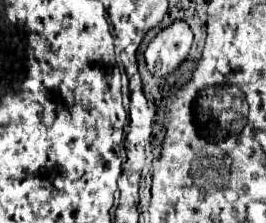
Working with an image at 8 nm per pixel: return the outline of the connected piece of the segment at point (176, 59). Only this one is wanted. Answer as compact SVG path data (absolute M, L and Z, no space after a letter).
M174 22L164 28L146 48L148 72L162 80L168 78L186 58L192 46L192 30L186 22Z

